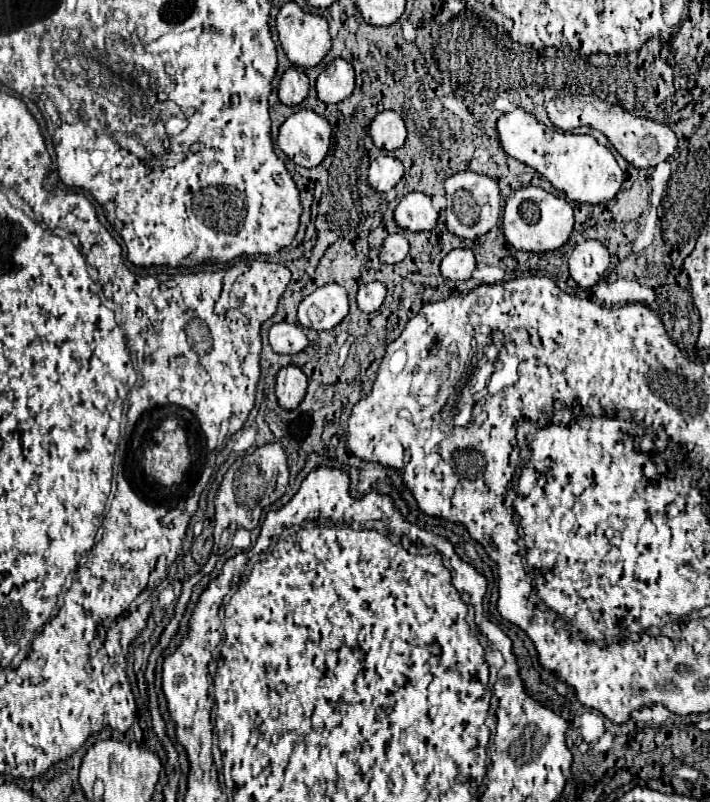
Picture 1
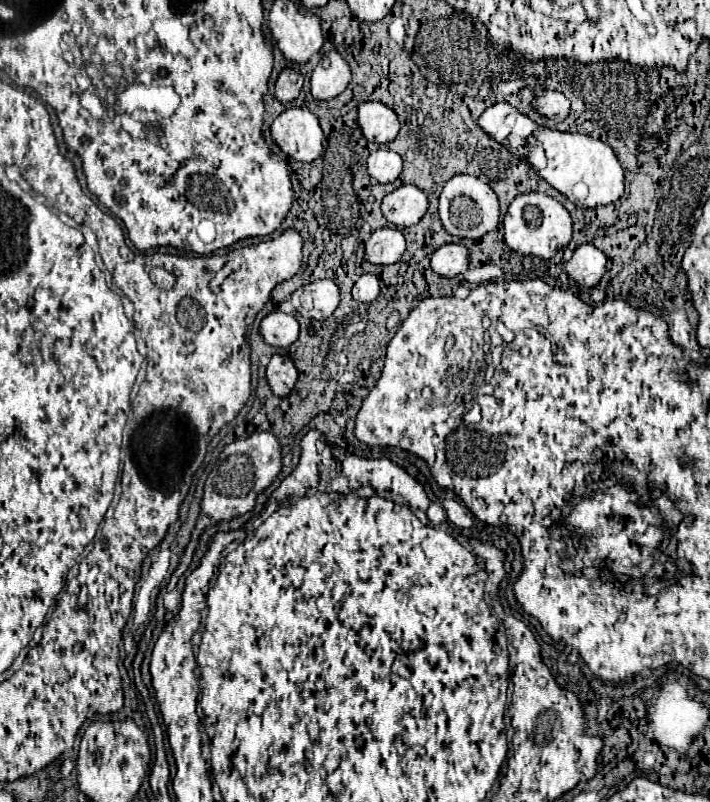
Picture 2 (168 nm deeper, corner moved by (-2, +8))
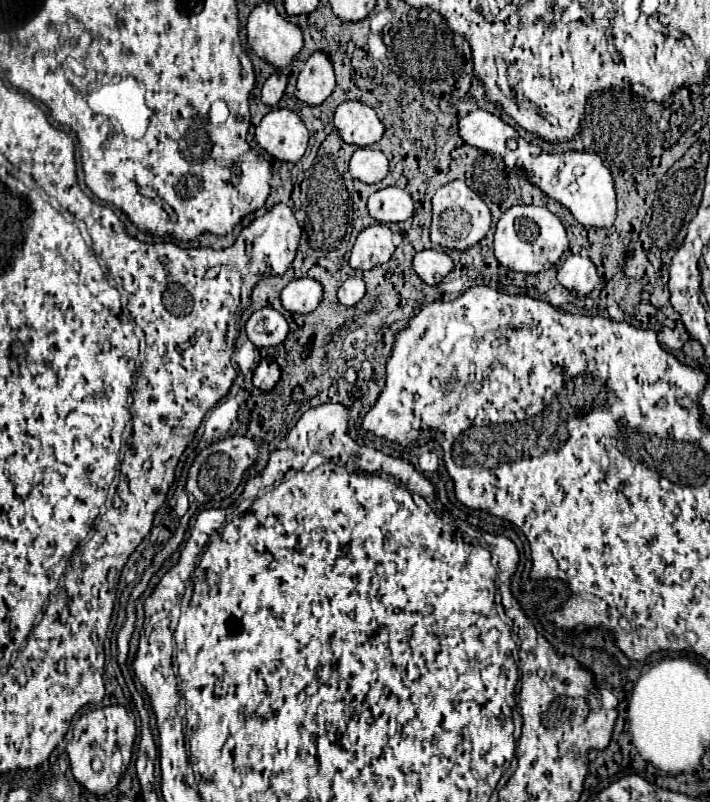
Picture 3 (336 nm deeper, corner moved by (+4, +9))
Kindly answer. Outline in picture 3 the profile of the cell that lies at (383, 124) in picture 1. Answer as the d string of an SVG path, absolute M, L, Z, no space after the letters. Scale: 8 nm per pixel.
M341 102L335 108L333 124L343 142L361 148L379 142L383 136L383 124L375 110L361 102Z

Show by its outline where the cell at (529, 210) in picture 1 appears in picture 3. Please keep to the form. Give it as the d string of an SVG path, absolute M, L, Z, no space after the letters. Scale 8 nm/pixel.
M513 206L497 222L493 252L495 252L495 258L505 268L509 268L513 272L537 274L537 272L545 272L545 270L553 268L555 262L567 250L567 246L569 246L569 242L567 242L567 234L565 234L561 220L555 214L551 214L547 208Z

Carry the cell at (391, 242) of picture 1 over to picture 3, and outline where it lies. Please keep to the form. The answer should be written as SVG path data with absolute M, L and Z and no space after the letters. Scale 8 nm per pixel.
M373 224L365 228L351 250L349 266L353 270L371 270L385 264L395 252L393 234L387 224Z

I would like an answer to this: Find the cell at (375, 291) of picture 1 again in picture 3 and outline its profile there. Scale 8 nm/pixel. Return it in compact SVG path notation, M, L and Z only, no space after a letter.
M357 276L347 278L347 280L339 286L339 290L337 290L337 300L339 300L341 304L345 304L345 306L357 304L363 296L365 296L365 282L363 282L361 278L357 278Z

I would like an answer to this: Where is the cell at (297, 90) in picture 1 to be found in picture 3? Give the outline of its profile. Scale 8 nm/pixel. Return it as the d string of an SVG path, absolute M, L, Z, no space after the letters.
M271 74L265 84L261 86L261 102L267 104L267 106L275 106L283 92L285 92L285 86L287 86L287 76L285 74Z

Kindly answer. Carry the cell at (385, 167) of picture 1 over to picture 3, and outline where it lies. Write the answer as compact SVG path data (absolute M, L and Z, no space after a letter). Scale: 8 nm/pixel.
M357 148L349 162L349 172L355 180L365 184L377 184L387 176L389 160L383 152L373 148Z

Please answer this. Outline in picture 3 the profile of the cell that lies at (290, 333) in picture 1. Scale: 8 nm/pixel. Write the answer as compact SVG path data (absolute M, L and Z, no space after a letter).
M261 308L249 316L245 332L257 348L269 348L285 340L285 336L289 334L289 326L285 316L275 308Z

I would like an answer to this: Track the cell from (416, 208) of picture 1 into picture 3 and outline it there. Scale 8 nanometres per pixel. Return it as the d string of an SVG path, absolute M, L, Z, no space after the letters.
M389 186L371 194L367 208L369 208L369 216L383 224L401 222L413 216L411 194L397 186Z

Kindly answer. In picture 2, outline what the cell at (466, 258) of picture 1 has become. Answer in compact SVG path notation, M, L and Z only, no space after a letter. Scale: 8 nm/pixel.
M447 243L433 253L431 267L443 277L455 277L469 267L469 251L465 245Z

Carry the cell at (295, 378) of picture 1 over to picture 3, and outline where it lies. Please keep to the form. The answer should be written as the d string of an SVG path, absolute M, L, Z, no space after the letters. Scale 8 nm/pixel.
M265 356L253 372L253 386L257 386L263 392L269 392L279 382L279 378L281 378L281 370L279 370L277 362L273 358Z

